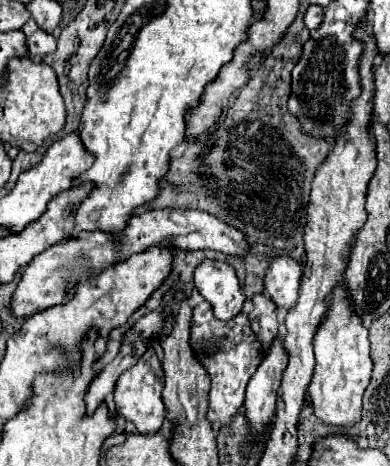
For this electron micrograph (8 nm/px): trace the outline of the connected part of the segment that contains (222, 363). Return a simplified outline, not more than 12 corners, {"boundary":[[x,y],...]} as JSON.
{"boundary":[[204,300],[190,348],[210,376],[208,420],[228,424],[264,358],[248,316]]}

